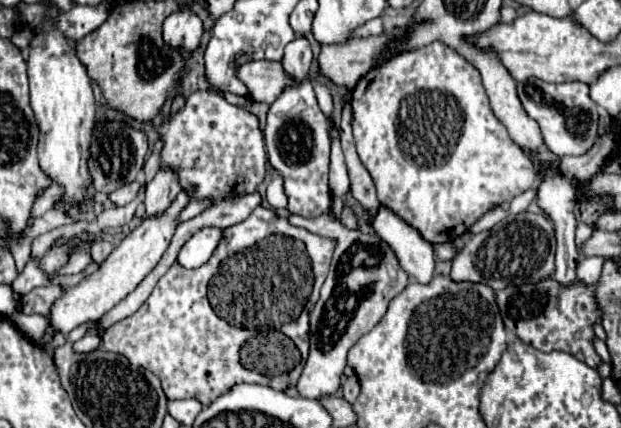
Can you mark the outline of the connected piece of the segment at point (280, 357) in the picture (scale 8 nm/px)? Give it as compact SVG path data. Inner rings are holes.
M257 207L245 221L225 229L219 247L205 265L189 271L175 263L159 279L141 309L105 331L103 349L153 371L161 379L167 399L195 397L207 407L239 383L257 383L285 391L297 383L307 361L309 309L319 297L333 249L333 239L293 227L285 217Z

